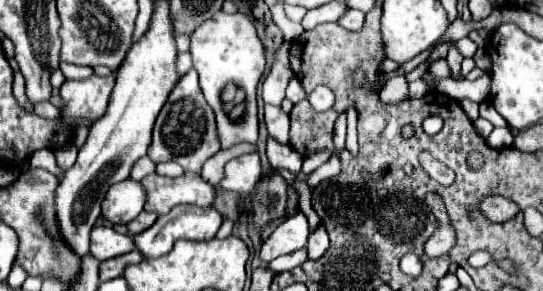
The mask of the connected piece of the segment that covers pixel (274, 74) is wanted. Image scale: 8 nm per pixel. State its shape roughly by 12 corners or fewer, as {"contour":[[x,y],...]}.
{"contour":[[284,43],[276,55],[264,85],[262,99],[280,105],[288,83],[296,77],[290,69]]}

